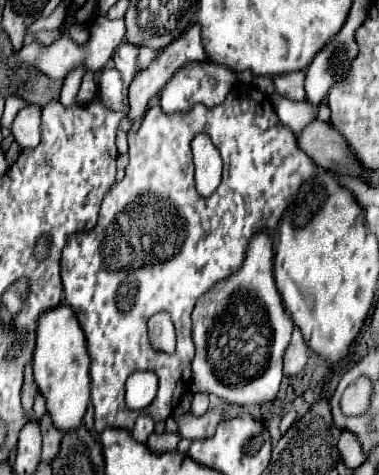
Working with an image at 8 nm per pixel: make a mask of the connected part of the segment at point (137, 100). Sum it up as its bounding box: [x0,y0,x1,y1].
[128,25,206,123]

